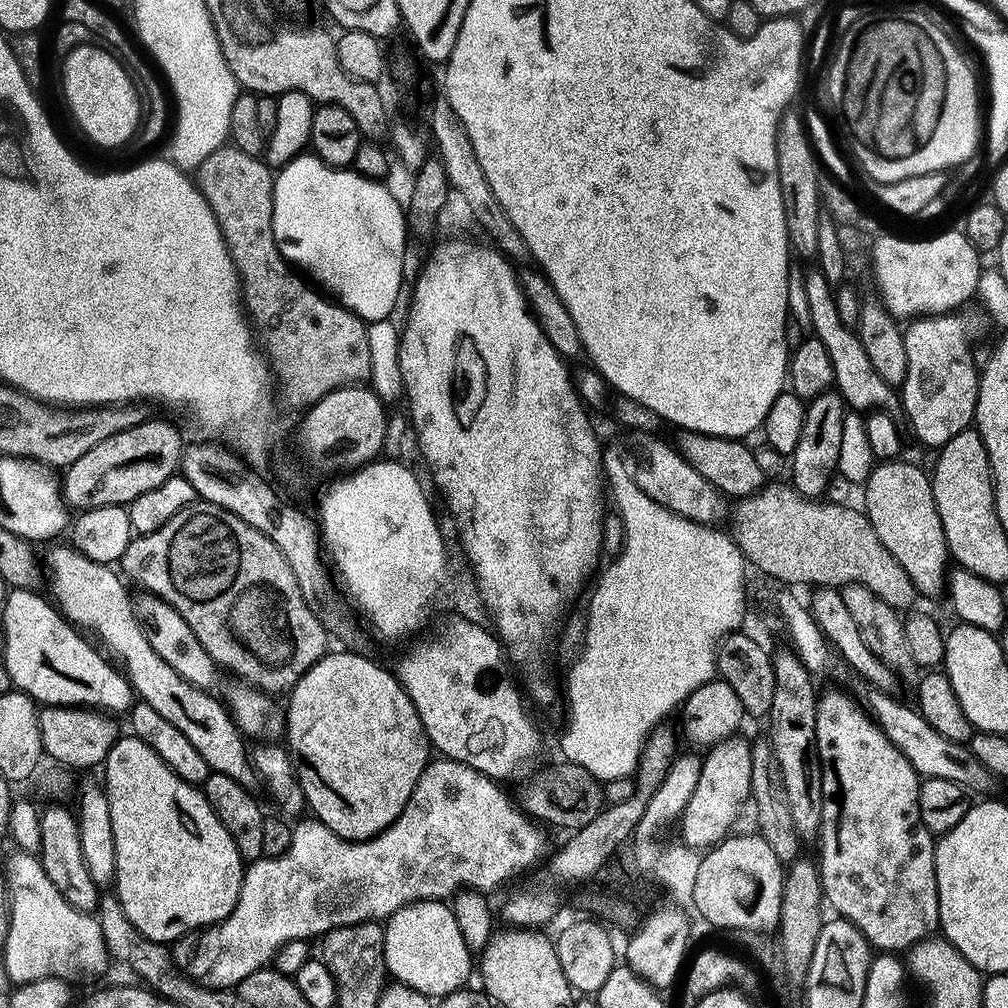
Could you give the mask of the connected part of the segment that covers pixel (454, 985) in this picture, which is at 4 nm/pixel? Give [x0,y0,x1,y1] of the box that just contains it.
[384,900,474,998]

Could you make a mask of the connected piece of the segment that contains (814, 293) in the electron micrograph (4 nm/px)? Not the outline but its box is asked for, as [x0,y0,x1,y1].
[804,270,902,414]

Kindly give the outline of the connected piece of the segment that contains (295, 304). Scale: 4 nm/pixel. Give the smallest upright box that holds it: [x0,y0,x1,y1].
[194,144,370,410]

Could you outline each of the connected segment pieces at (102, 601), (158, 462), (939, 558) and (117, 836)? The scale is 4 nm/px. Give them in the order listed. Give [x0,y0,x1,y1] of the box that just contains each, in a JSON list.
[[46,543,258,787],[63,418,186,510],[862,458,950,597],[102,734,246,944]]

